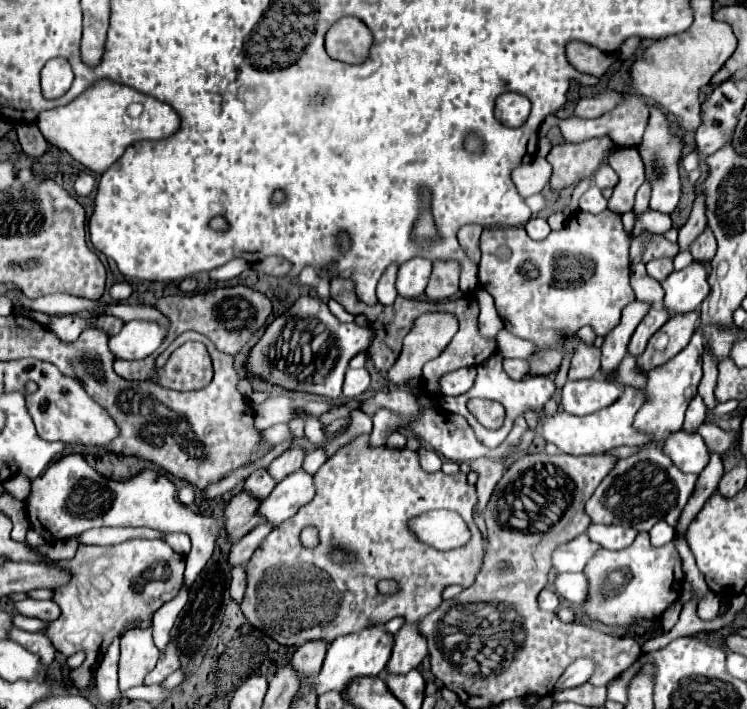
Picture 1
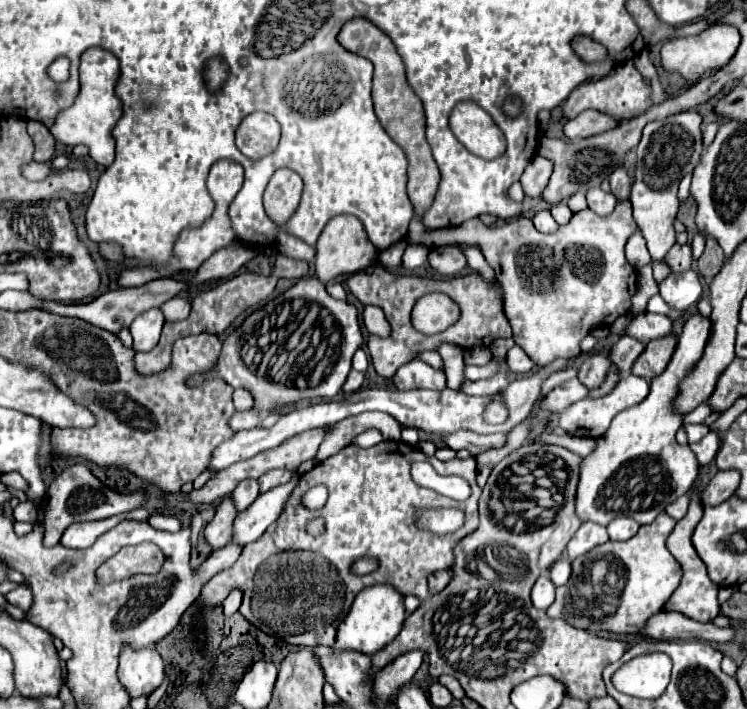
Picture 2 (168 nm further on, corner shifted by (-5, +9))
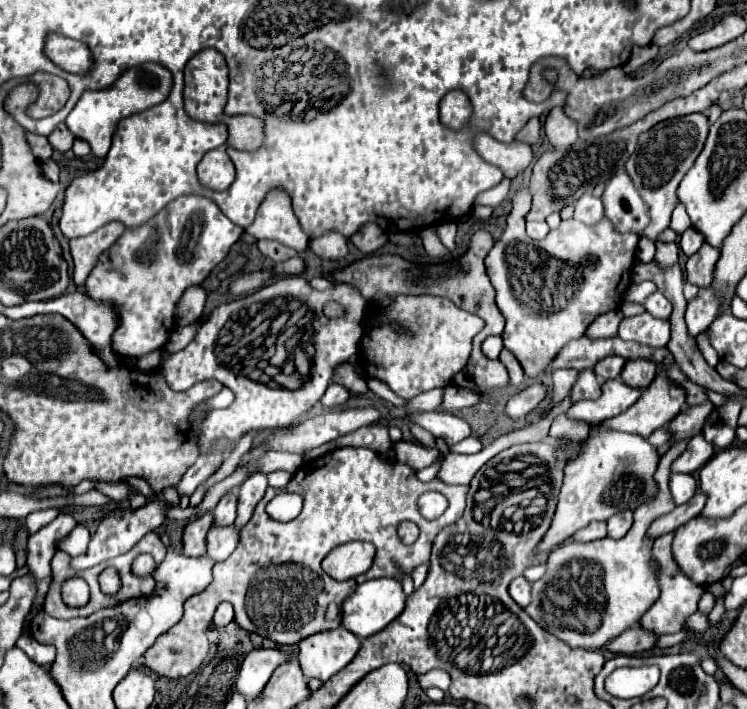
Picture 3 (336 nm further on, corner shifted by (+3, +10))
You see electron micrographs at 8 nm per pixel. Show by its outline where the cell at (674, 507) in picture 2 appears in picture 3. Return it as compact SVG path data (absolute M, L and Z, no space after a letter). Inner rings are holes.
M674 472L670 474L670 494L674 504L686 504L696 492L696 480L690 474Z

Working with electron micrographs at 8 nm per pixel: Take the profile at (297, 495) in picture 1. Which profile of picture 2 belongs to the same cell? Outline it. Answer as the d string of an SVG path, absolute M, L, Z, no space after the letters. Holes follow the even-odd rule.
M292 479L286 483L286 487L274 487L274 491L268 491L266 495L260 495L246 511L238 513L234 519L234 533L232 543L236 545L248 545L256 541L270 523L274 523L290 495L290 491L298 485L298 479Z

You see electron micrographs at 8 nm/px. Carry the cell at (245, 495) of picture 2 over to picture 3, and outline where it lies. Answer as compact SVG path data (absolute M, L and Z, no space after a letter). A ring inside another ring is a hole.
M228 492L220 498L218 506L214 508L214 524L220 524L220 526L226 526L226 524L232 524L234 518L236 518L236 506L238 506L238 496L234 492Z

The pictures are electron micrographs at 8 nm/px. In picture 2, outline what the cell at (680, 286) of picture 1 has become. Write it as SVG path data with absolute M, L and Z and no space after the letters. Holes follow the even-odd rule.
M684 271L682 275L668 275L660 283L660 295L670 309L684 311L690 305L698 303L702 297L702 283L696 271Z

